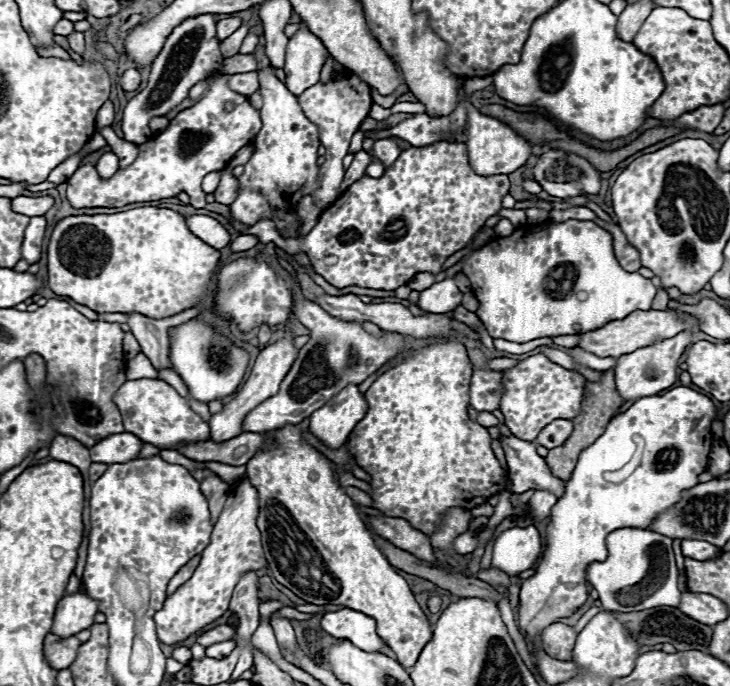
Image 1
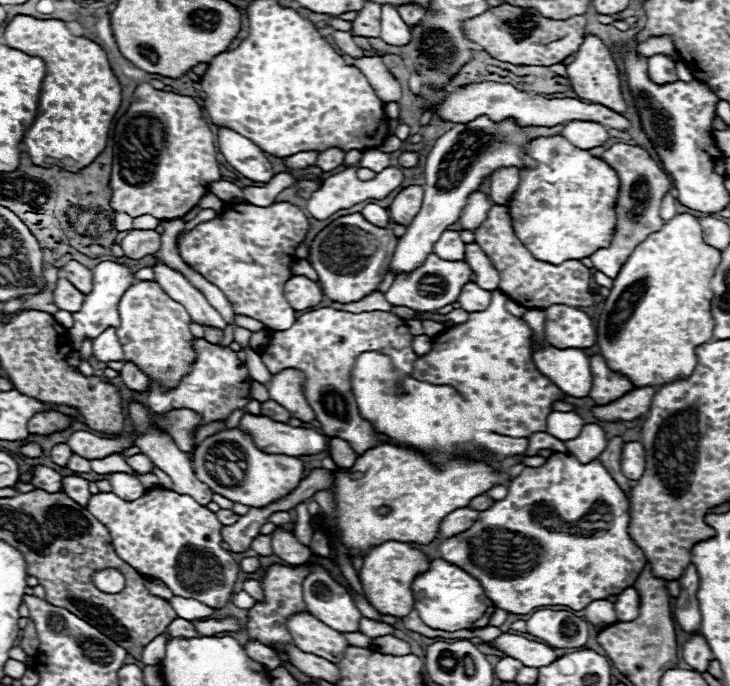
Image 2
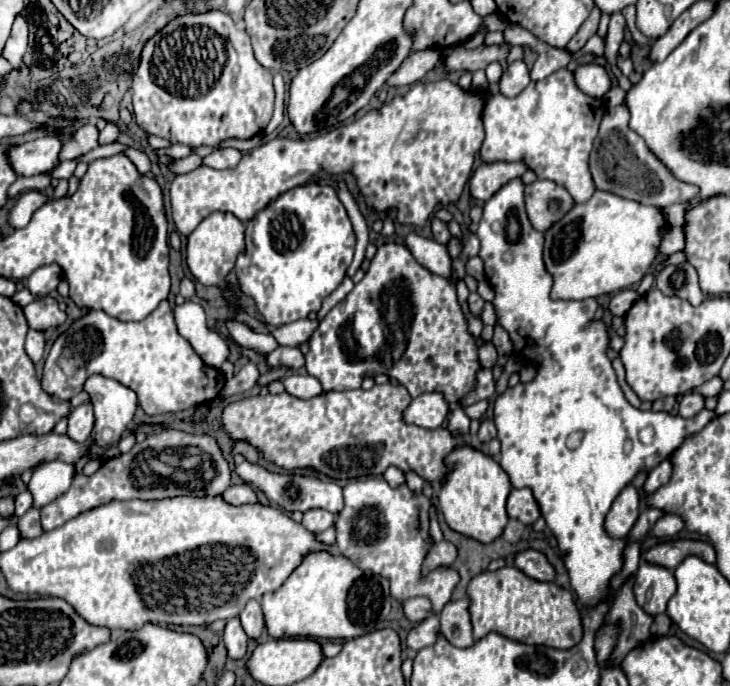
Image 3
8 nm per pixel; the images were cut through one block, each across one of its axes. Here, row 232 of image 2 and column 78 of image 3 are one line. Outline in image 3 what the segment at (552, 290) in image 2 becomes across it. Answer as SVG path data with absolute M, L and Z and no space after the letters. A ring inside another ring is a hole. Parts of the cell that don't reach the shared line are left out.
M166 430L134 444L130 452L110 460L102 460L92 476L76 474L66 494L42 508L42 530L54 530L74 516L104 506L112 500L156 500L176 496L220 496L230 486L230 468L216 438L206 434L188 434L182 430Z

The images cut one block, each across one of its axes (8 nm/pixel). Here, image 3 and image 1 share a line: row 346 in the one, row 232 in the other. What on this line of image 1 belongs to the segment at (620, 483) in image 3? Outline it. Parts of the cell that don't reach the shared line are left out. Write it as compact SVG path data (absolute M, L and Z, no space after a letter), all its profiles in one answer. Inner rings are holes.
M566 220L562 224L548 224L546 228L542 230L528 230L528 232L522 232L522 236L514 242L512 234L506 236L506 238L494 238L490 244L486 244L484 248L472 252L464 266L462 266L462 274L466 274L468 278L482 278L480 282L474 284L474 294L476 298L480 300L480 308L476 310L478 318L482 320L484 328L488 330L488 334L492 338L502 338L502 340L508 340L508 342L518 342L518 344L524 344L524 342L530 342L530 340L536 340L536 338L556 338L556 336L570 336L570 334L584 334L588 330L598 330L600 326L606 326L608 322L616 320L616 318L624 318L624 314L630 314L632 310L650 310L650 304L652 304L652 298L656 294L656 286L652 286L652 282L644 276L640 276L638 272L630 274L630 272L624 272L614 256L614 250L612 250L612 234L606 232L604 228L596 226L594 222L582 222L582 220Z

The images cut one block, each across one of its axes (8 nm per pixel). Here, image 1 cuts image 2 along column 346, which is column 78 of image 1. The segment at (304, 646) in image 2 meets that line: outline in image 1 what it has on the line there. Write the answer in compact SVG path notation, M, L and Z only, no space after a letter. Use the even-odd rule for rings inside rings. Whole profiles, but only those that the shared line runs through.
M48 634L44 638L44 658L54 670L64 670L74 662L78 646L80 642L76 640L76 636L60 640L54 634Z

